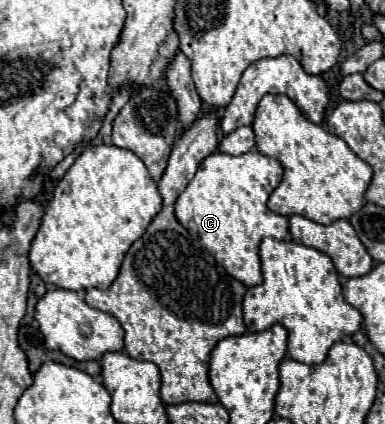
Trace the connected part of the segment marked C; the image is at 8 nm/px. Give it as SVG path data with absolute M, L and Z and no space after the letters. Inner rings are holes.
M251 149L243 155L211 153L199 165L187 189L175 201L175 217L207 249L215 261L245 287L263 281L259 243L263 237L285 239L289 233L289 219L267 209L267 199L283 177L283 167L277 159L261 155Z

